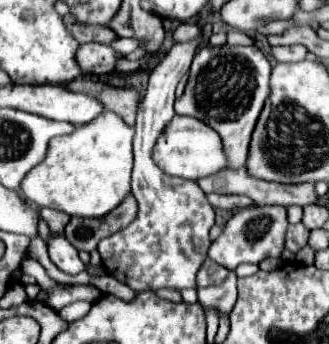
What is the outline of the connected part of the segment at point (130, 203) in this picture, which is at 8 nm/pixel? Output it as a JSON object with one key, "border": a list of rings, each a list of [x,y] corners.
{"border":[[[128,196],[114,212],[102,218],[78,218],[78,216],[70,218],[70,222],[66,224],[64,236],[76,250],[92,252],[102,238],[128,226],[134,220],[136,210],[138,206],[134,196]]]}

